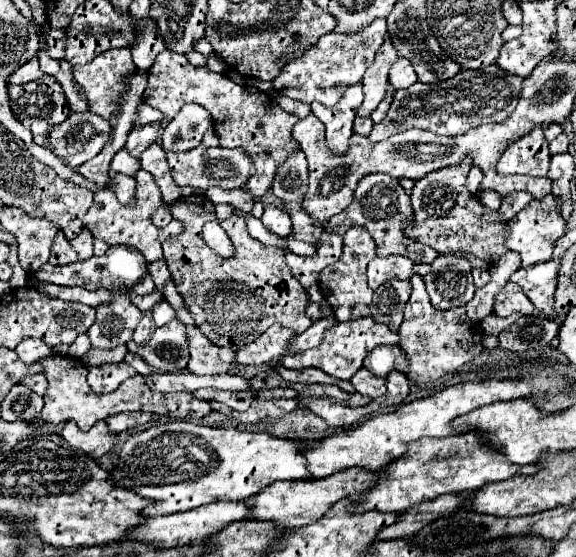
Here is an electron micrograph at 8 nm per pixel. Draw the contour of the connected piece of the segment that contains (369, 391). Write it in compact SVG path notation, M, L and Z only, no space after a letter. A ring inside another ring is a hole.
M360 369L358 375L354 375L354 379L350 379L354 389L370 399L376 399L376 397L382 397L386 393L386 383L382 377L376 377L372 375L368 369Z

